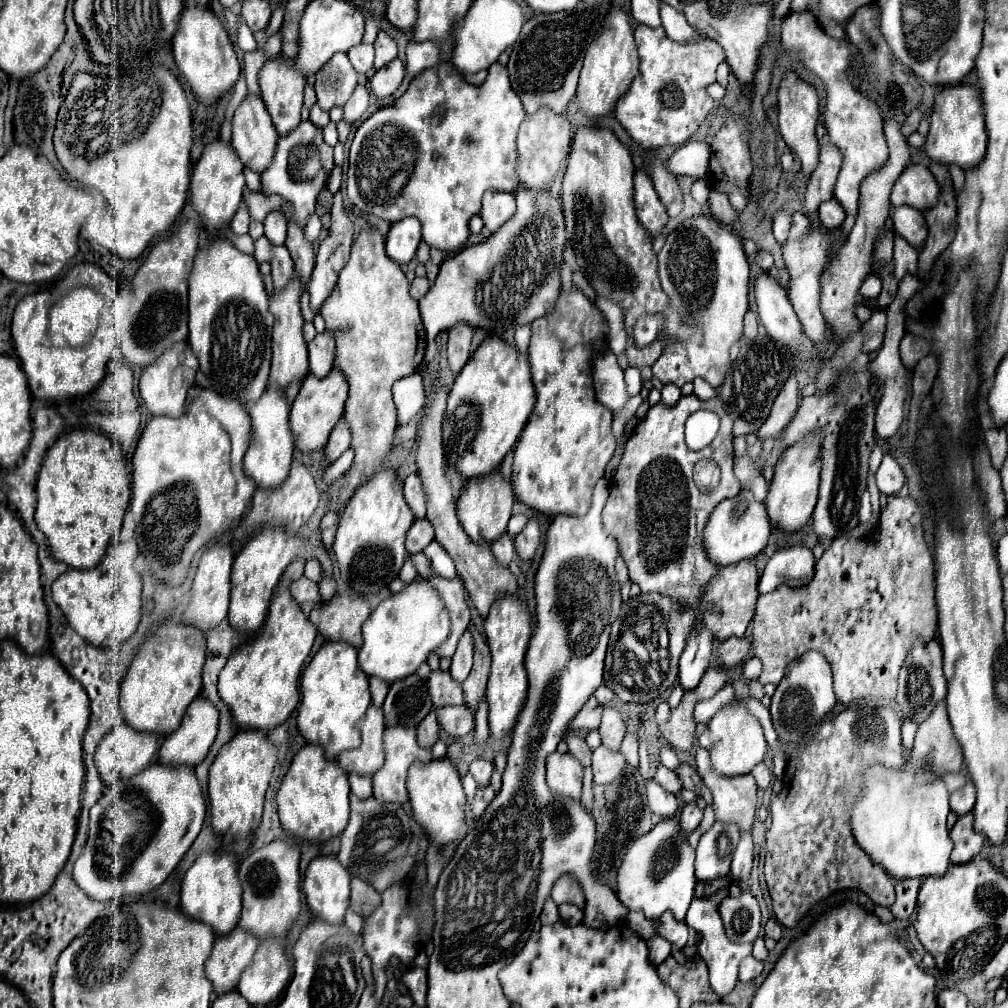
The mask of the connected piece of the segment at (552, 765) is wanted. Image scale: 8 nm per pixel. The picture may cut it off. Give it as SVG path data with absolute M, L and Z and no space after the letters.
M552 752L546 762L546 780L556 796L580 800L582 794L582 764L570 754Z

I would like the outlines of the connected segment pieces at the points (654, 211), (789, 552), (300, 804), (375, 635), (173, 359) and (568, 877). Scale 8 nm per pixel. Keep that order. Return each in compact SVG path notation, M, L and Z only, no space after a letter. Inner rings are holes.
M638 170L634 180L636 180L636 184L634 184L634 200L636 200L638 220L642 222L642 226L648 232L658 236L664 230L666 222L668 222L666 206L660 202L660 196L658 196L650 176L644 170Z
M790 546L778 550L766 564L760 592L770 592L774 588L772 580L802 580L810 582L814 576L814 554L806 546ZM772 582L772 584L770 584Z
M314 744L304 746L292 760L282 786L278 790L278 816L282 828L288 834L304 838L308 842L326 842L338 836L350 820L350 784L348 774L324 756L322 748Z
M412 582L400 594L392 594L370 614L364 622L364 646L358 652L360 668L368 676L382 678L386 682L402 680L416 672L416 668L426 662L428 654L446 640L450 632L450 616L440 600L438 592L426 582Z
M188 342L176 344L176 348L170 348L168 352L164 352L164 356L160 356L156 364L150 364L148 368L144 368L140 376L140 398L144 400L150 414L152 416L180 416L184 412L186 394L194 386L196 370L198 370L198 358L188 346Z
M564 874L556 880L554 888L552 888L552 896L550 896L556 904L568 902L568 904L576 904L580 908L586 906L586 896L584 890L580 886L580 882L576 880L576 876L572 874Z

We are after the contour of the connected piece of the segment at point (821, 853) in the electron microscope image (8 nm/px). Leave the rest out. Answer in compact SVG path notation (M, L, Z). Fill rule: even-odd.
M890 706L876 708L846 708L834 718L828 718L820 724L820 730L814 734L806 746L790 750L790 760L786 766L788 778L788 796L784 806L772 806L772 826L766 832L766 882L772 896L772 906L776 920L782 926L796 928L796 924L806 916L806 912L828 898L836 890L862 890L874 904L892 906L894 904L894 882L892 878L874 864L868 854L856 844L856 838L850 828L850 812L856 800L862 772L874 764L888 768L904 766L904 746L902 746L902 718Z

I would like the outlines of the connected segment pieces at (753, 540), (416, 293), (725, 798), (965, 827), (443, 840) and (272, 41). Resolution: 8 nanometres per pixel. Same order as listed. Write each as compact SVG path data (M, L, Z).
M742 490L734 498L722 500L710 514L704 528L704 550L710 560L716 560L718 566L734 566L740 560L756 558L770 536L770 520L762 502L756 502L750 490Z
M422 276L422 278L414 278L414 282L412 282L412 286L410 286L410 292L412 292L412 296L416 298L416 300L420 300L420 298L424 298L426 296L426 292L428 292L428 288L430 288L430 284L428 284L428 280L426 280L426 276Z
M698 748L696 752L696 764L698 764L698 774L702 776L702 782L710 788L714 796L714 812L716 820L724 824L738 824L742 832L752 830L754 816L756 816L756 802L758 802L758 786L752 774L744 776L734 776L734 778L724 778L716 776L712 772L710 756L706 748Z
M964 814L956 820L954 828L950 830L950 838L954 842L954 850L952 850L952 856L950 856L952 864L966 864L974 856L978 856L980 850L982 850L984 836L974 832L972 822L974 822L972 814Z
M448 758L432 760L428 764L414 764L408 772L408 794L416 822L428 832L430 840L436 846L458 842L466 834L464 822L466 794L460 782L460 774Z
M280 32L268 38L268 42L266 42L266 46L264 46L264 52L266 52L266 58L270 58L270 60L282 56L282 48L280 48Z

